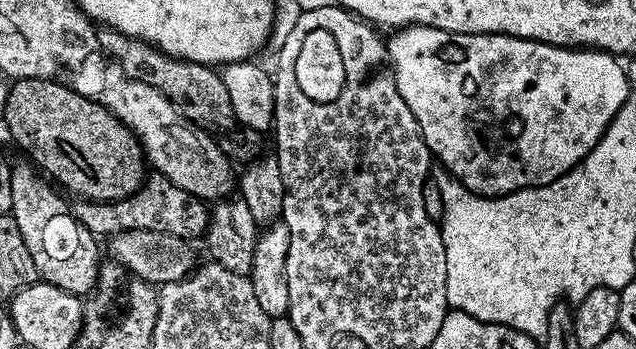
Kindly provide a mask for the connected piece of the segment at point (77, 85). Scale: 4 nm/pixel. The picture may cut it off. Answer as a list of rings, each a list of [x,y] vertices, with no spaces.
[[[101,51],[90,53],[72,74],[72,89],[113,112],[132,131],[147,163],[159,175],[203,200],[218,200],[227,197],[231,188],[233,191],[236,184],[233,163],[221,152],[213,133],[187,120],[154,86],[130,78],[122,66]]]

